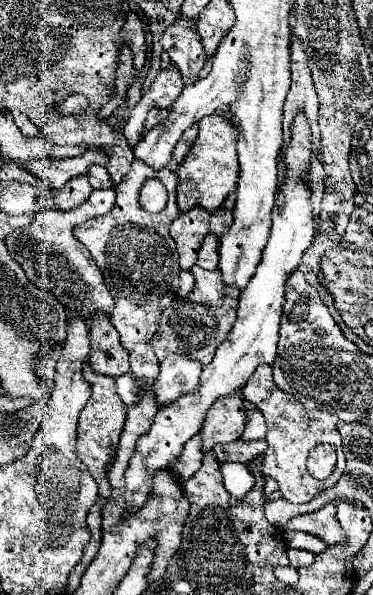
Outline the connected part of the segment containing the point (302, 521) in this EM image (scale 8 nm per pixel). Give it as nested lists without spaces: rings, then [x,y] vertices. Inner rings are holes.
[[[321,507],[319,511],[305,513],[293,517],[287,525],[285,531],[305,531],[311,535],[317,535],[329,545],[343,545],[345,543],[345,531],[339,525],[335,517],[335,507]]]

